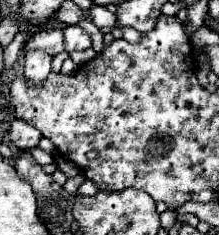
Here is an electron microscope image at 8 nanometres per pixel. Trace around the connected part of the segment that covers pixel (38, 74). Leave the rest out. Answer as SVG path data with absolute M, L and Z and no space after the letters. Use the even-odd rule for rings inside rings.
M28 51L26 53L26 65L24 65L24 75L30 83L42 83L48 73L52 71L52 55L48 55L46 51Z

